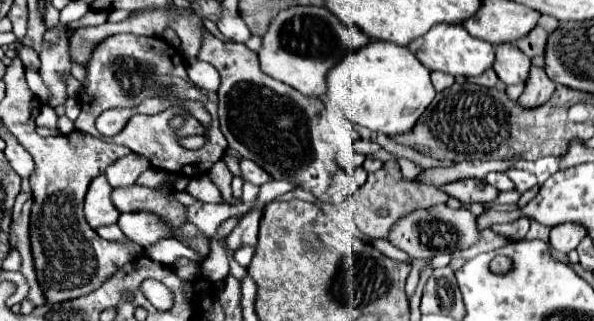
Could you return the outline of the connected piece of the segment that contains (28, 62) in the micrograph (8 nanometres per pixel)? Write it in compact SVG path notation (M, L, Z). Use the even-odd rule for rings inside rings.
M19 45L19 59L23 61L25 67L35 67L35 69L39 69L39 55L37 55L31 47Z

